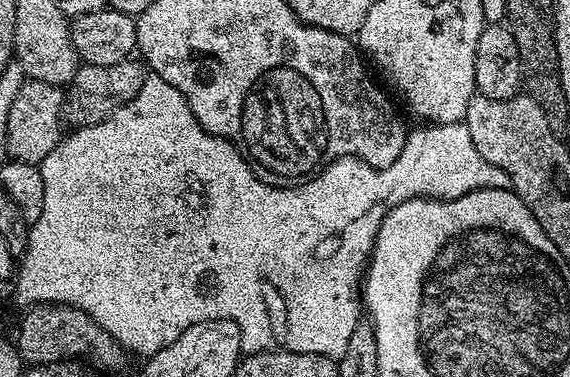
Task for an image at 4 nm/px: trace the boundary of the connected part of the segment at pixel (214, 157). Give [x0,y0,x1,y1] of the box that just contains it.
[17,75,511,359]

